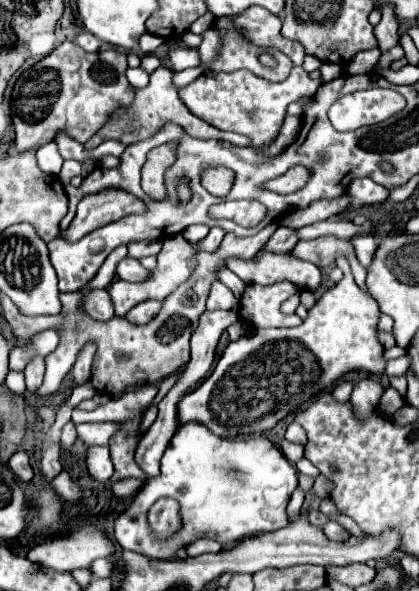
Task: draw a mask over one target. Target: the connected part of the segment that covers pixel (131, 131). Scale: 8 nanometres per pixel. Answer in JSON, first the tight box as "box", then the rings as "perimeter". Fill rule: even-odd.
{"box":[84,67,250,149],"perimeter":[[[158,67],[152,75],[150,75],[150,83],[144,87],[144,89],[136,89],[136,99],[134,103],[128,107],[128,109],[120,109],[112,115],[112,119],[96,131],[96,135],[92,135],[92,139],[88,139],[88,143],[84,145],[84,149],[96,149],[102,141],[106,139],[116,139],[116,141],[122,141],[126,145],[132,145],[132,143],[140,143],[152,135],[156,135],[158,129],[162,129],[162,125],[166,123],[176,123],[180,125],[190,137],[196,137],[196,139],[220,139],[220,141],[230,141],[230,143],[236,143],[240,147],[244,145],[250,145],[250,137],[244,137],[244,135],[238,135],[234,131],[220,131],[208,123],[204,123],[202,119],[196,119],[194,115],[190,115],[190,111],[184,107],[184,103],[180,103],[180,97],[178,97],[178,89],[174,87],[172,83],[172,75],[174,71],[170,71],[168,67]]]}

